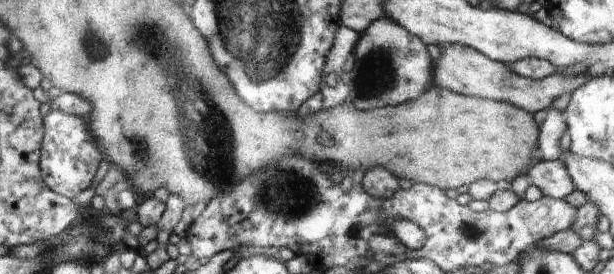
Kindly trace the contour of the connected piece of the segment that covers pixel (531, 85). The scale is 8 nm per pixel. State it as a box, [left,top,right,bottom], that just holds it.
[436,44,593,113]

